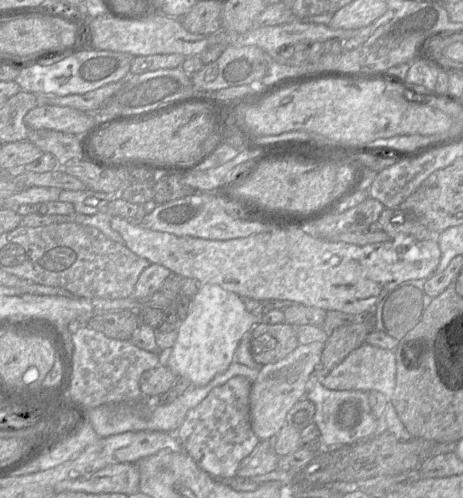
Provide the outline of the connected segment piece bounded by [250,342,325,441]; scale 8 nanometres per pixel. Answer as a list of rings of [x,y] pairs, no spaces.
[[[325,342],[299,344],[285,358],[262,366],[250,392],[250,423],[260,441],[275,437],[285,424],[287,413],[308,392],[310,379],[320,362]]]

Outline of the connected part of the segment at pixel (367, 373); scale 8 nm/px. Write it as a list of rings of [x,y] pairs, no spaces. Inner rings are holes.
[[[365,343],[352,351],[342,362],[335,366],[322,380],[322,384],[330,390],[378,391],[388,399],[391,399],[396,387],[396,370],[395,351]]]

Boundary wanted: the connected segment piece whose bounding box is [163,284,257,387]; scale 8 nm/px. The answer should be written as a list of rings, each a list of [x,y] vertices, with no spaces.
[[[202,284],[199,291],[191,299],[188,315],[181,322],[177,339],[172,349],[164,355],[163,363],[178,378],[186,379],[193,386],[203,387],[229,368],[234,361],[235,352],[242,338],[253,329],[256,323],[256,317],[246,309],[242,297],[217,284]]]

